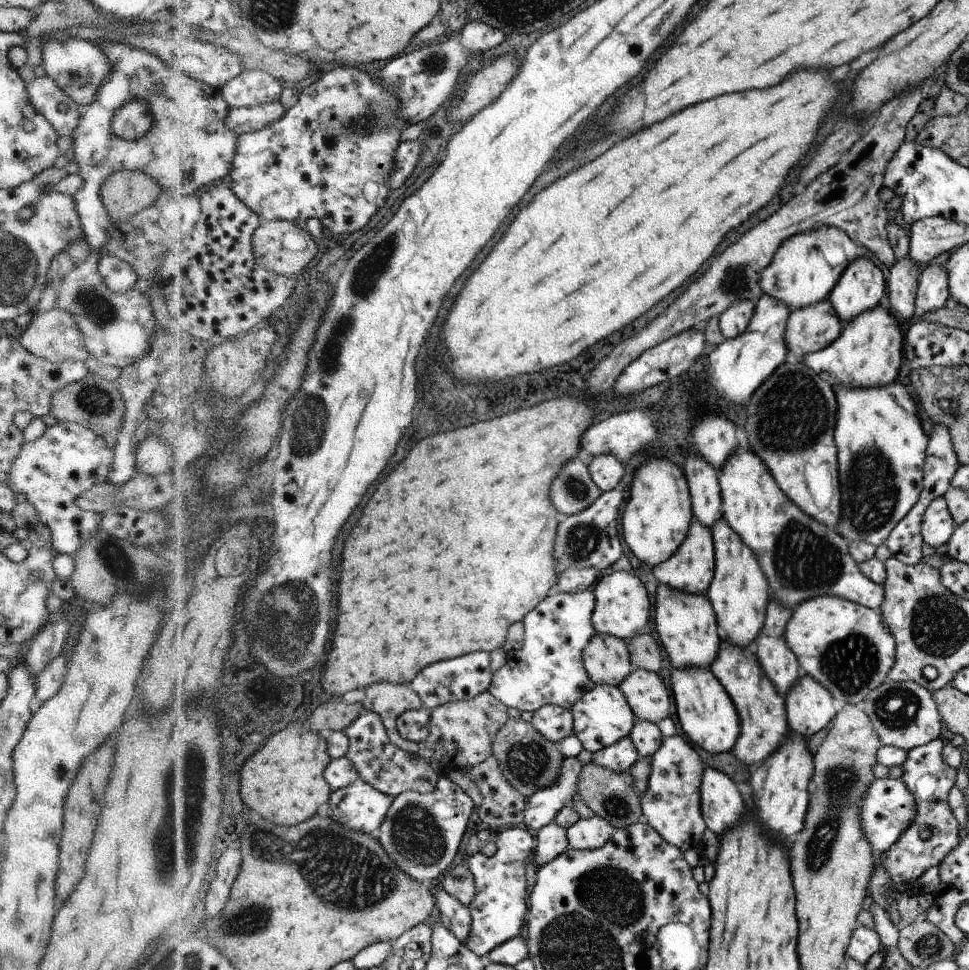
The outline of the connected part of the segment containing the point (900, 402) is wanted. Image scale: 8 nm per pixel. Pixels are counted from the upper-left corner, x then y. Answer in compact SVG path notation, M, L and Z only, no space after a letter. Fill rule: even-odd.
M899 380L889 385L873 387L833 386L837 396L837 424L834 434L838 445L843 512L836 530L847 540L869 542L876 548L884 544L897 524L917 504L922 492L922 466L929 444L922 422L918 418L916 402L908 388Z

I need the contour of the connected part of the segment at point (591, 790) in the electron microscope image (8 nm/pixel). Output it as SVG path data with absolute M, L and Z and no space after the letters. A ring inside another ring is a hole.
M592 761L587 762L581 768L580 780L577 784L578 798L583 800L594 814L605 818L614 830L625 829L638 822L638 818L640 818L639 794L634 792L632 786L626 784L626 780L632 780L630 773L630 770L621 773L614 772Z

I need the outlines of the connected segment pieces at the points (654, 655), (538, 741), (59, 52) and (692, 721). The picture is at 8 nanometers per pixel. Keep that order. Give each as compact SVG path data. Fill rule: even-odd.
M642 630L627 642L633 668L658 673L662 664L662 654L656 638L650 635L649 630Z
M510 717L504 728L497 734L493 745L493 756L499 760L499 766L505 779L520 793L528 798L537 790L551 785L564 758L558 750L557 743L544 738L528 721Z
M70 37L65 43L57 39L49 39L44 42L42 54L42 66L46 74L53 78L60 90L64 90L79 107L88 108L91 102L94 102L97 90L111 69L104 51L94 46L94 43Z
M708 667L673 668L670 682L674 685L674 704L678 722L684 734L690 738L690 742L697 743L712 754L732 751L741 734L741 719L736 704L730 698L725 686L722 686L717 679L717 675Z

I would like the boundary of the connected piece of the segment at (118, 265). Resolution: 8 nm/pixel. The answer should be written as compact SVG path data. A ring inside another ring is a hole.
M112 253L99 256L98 273L113 293L125 293L137 283L137 272L125 261Z

